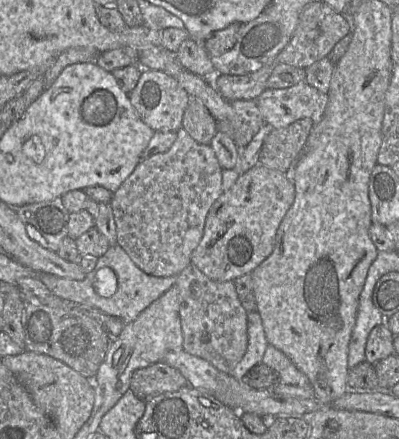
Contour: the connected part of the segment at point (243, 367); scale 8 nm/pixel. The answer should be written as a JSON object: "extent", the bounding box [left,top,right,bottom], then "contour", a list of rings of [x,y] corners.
{"extent":[230,311,268,381],"contour":[[[258,311],[248,312],[247,316],[248,346],[242,360],[230,372],[230,375],[239,381],[255,365],[262,363],[268,346],[267,338]]]}

